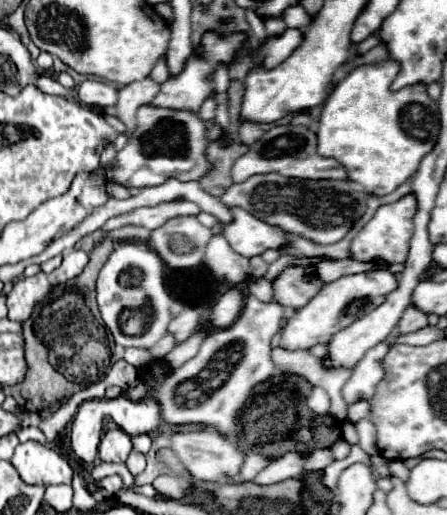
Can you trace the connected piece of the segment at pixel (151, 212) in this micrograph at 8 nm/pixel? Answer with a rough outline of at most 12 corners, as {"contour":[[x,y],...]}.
{"contour":[[175,199],[113,217],[103,229],[143,225],[157,229],[167,219],[197,215],[195,203]]}

